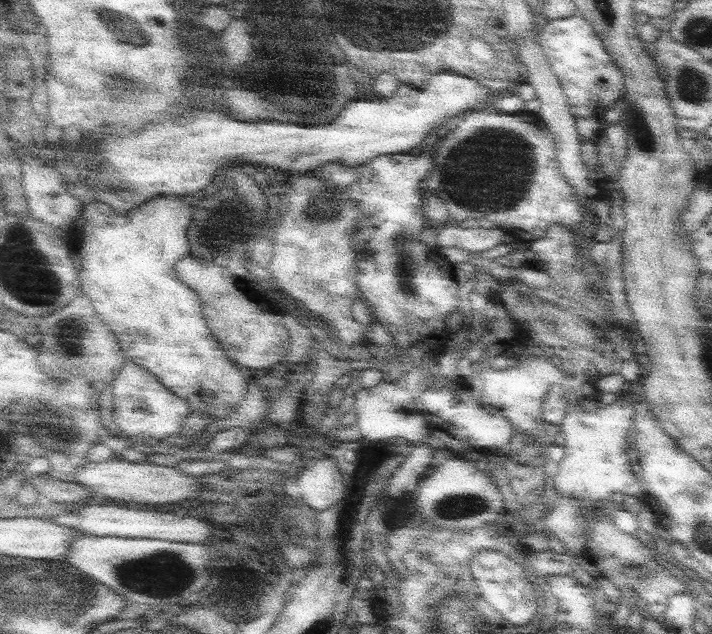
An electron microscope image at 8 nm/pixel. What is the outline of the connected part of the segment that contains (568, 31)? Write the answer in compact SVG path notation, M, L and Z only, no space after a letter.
M580 12L546 24L539 32L539 39L550 67L560 79L570 112L575 118L602 117L614 103L622 101L625 94L624 72L614 64L602 39Z

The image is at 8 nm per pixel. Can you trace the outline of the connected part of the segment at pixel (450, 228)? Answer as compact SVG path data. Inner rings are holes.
M444 224L438 232L438 244L448 247L456 247L468 252L486 252L503 243L506 232L498 225L486 229L482 226L477 228L462 228L460 225Z

